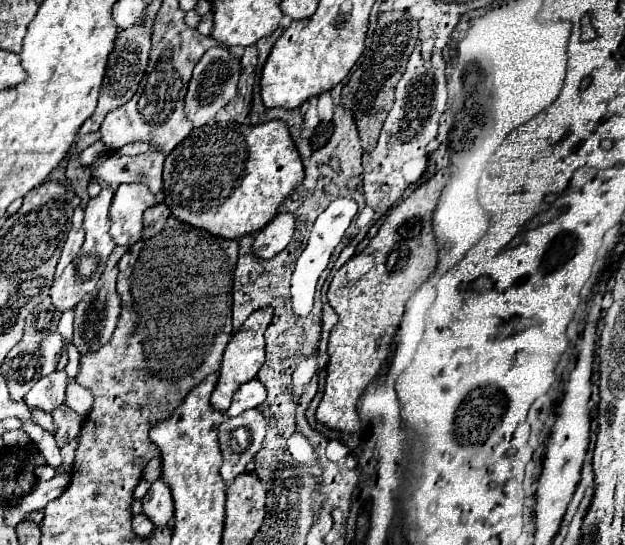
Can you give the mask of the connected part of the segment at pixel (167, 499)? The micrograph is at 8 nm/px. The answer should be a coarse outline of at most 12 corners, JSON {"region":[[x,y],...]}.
{"region":[[157,479],[143,497],[143,513],[155,527],[173,517],[171,489]]}

